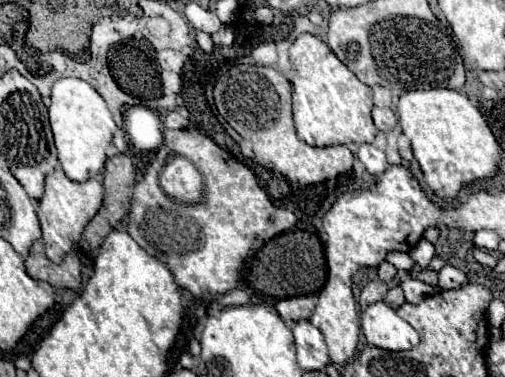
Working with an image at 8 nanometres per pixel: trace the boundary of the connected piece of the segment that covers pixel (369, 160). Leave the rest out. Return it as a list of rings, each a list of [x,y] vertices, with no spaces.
[[[365,143],[365,145],[359,145],[359,153],[357,153],[359,161],[367,167],[367,171],[371,175],[381,175],[385,169],[387,169],[387,161],[385,161],[385,153],[379,151],[377,147]]]

